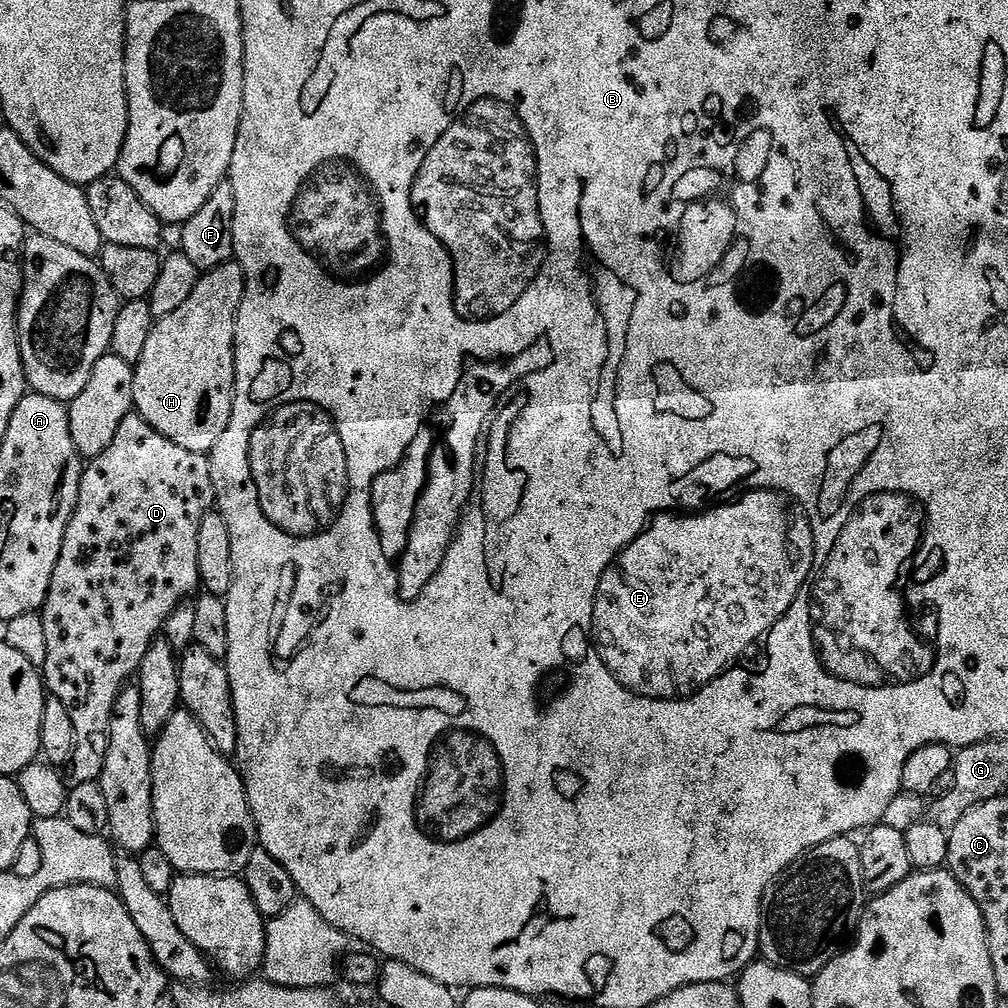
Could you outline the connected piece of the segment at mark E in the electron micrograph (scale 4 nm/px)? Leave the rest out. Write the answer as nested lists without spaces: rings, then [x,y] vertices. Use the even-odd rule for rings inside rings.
[[[747,492],[740,498],[737,504],[726,504],[722,508],[714,509],[713,512],[704,510],[699,514],[661,514],[655,517],[644,529],[644,533],[617,556],[616,561],[606,570],[606,574],[602,574],[592,619],[591,635],[594,637],[594,651],[599,656],[607,675],[614,677],[623,688],[630,690],[636,696],[645,696],[651,700],[689,699],[694,693],[729,671],[735,665],[732,663],[755,640],[763,641],[772,631],[772,627],[783,616],[791,613],[799,601],[804,585],[812,575],[812,563],[818,551],[817,537],[812,531],[810,517],[792,497],[777,492]]]

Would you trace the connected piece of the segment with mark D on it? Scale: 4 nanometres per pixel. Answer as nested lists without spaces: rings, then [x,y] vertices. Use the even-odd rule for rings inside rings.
[[[139,414],[122,418],[114,442],[102,454],[87,461],[80,479],[76,513],[70,518],[62,554],[58,566],[54,566],[54,578],[42,609],[46,622],[44,683],[50,695],[66,706],[74,722],[76,749],[70,765],[73,785],[99,781],[106,762],[110,718],[120,691],[131,681],[128,680],[131,676],[133,679],[139,673],[146,650],[163,633],[170,614],[197,595],[201,587],[198,530],[215,503],[209,457],[182,450],[182,446],[158,434]]]

